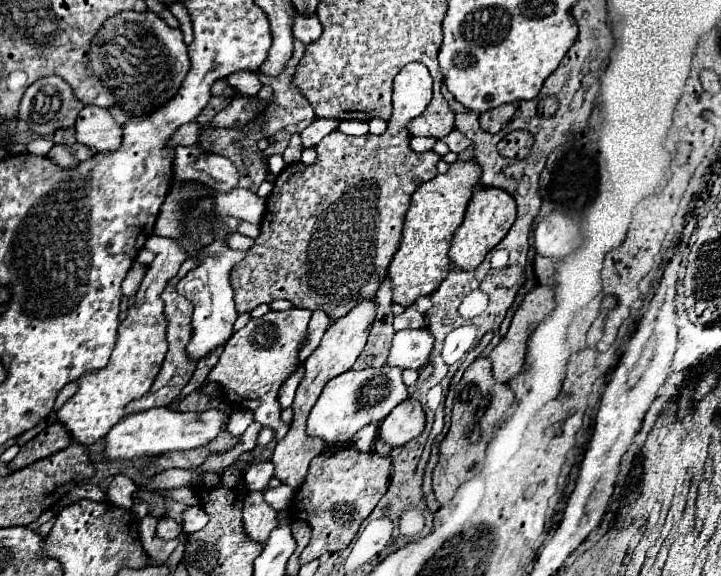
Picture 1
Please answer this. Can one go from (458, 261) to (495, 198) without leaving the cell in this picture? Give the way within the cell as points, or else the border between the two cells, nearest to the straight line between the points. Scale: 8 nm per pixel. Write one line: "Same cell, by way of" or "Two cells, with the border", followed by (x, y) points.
Same cell, by way of (480, 233)

